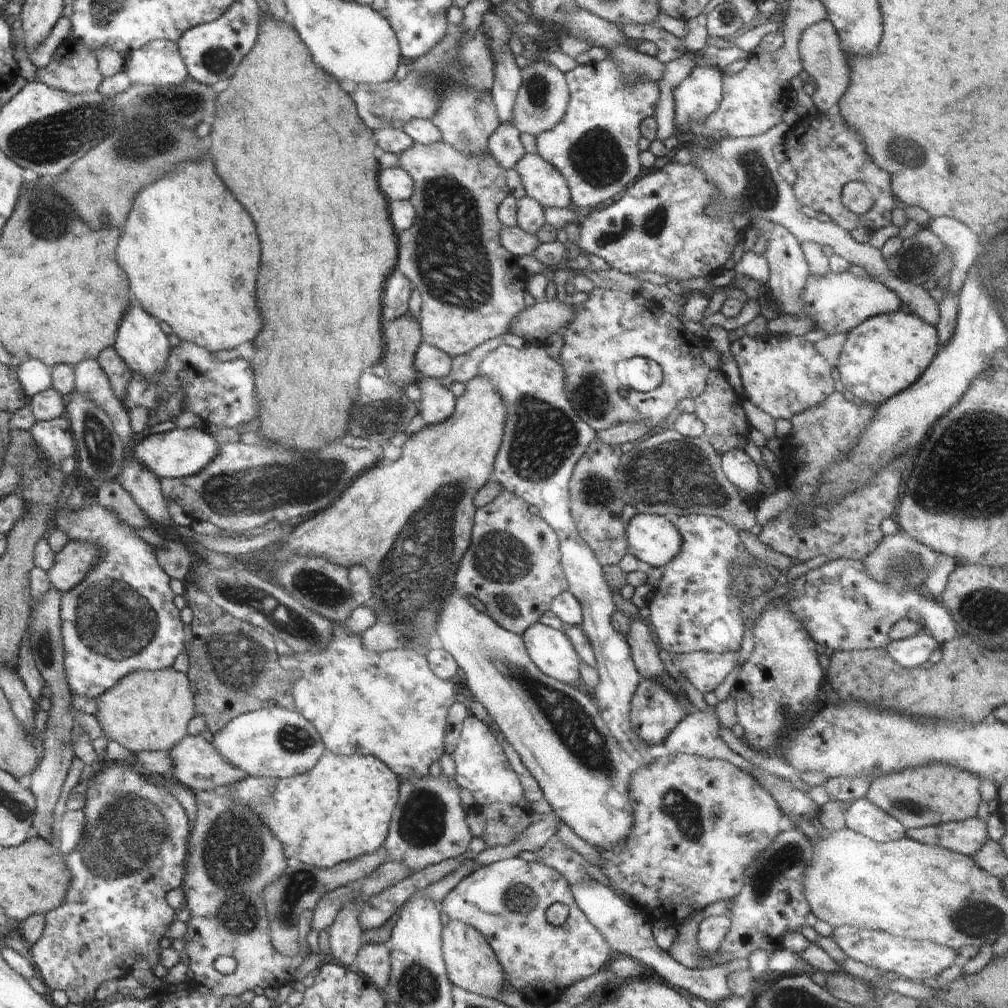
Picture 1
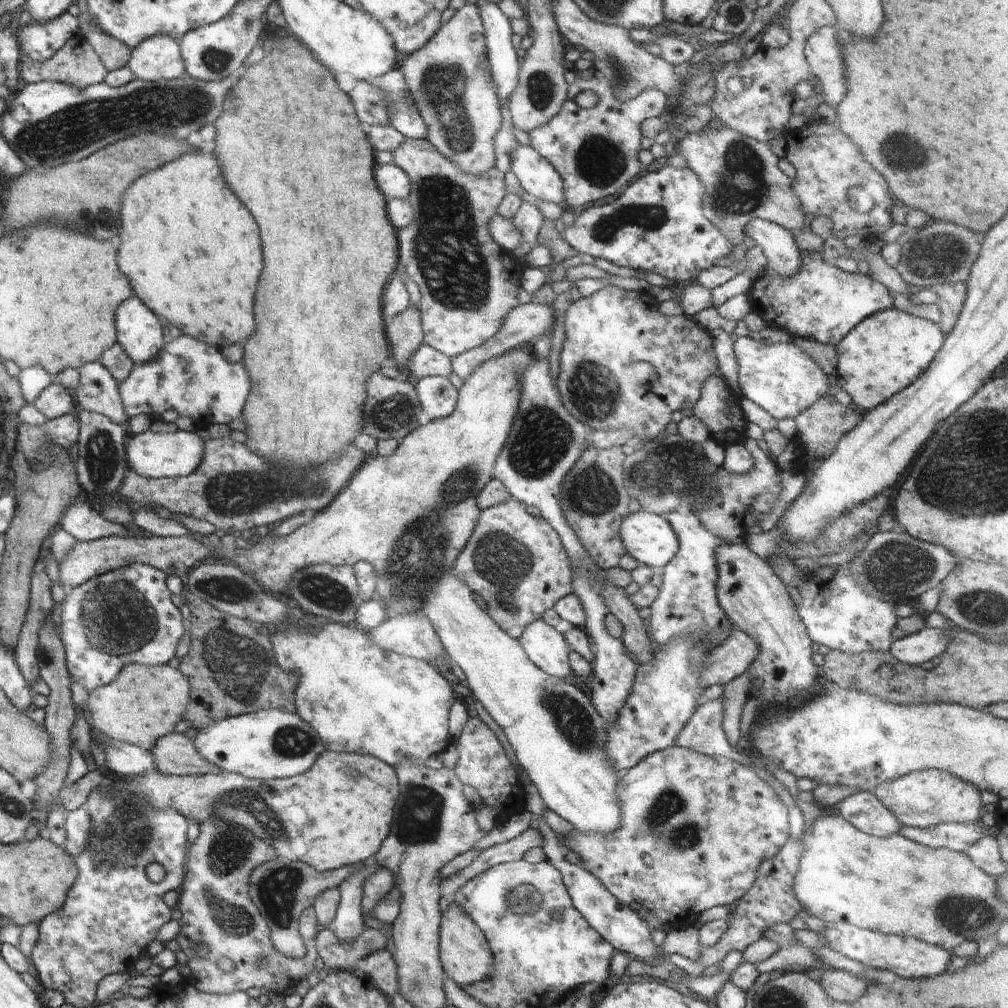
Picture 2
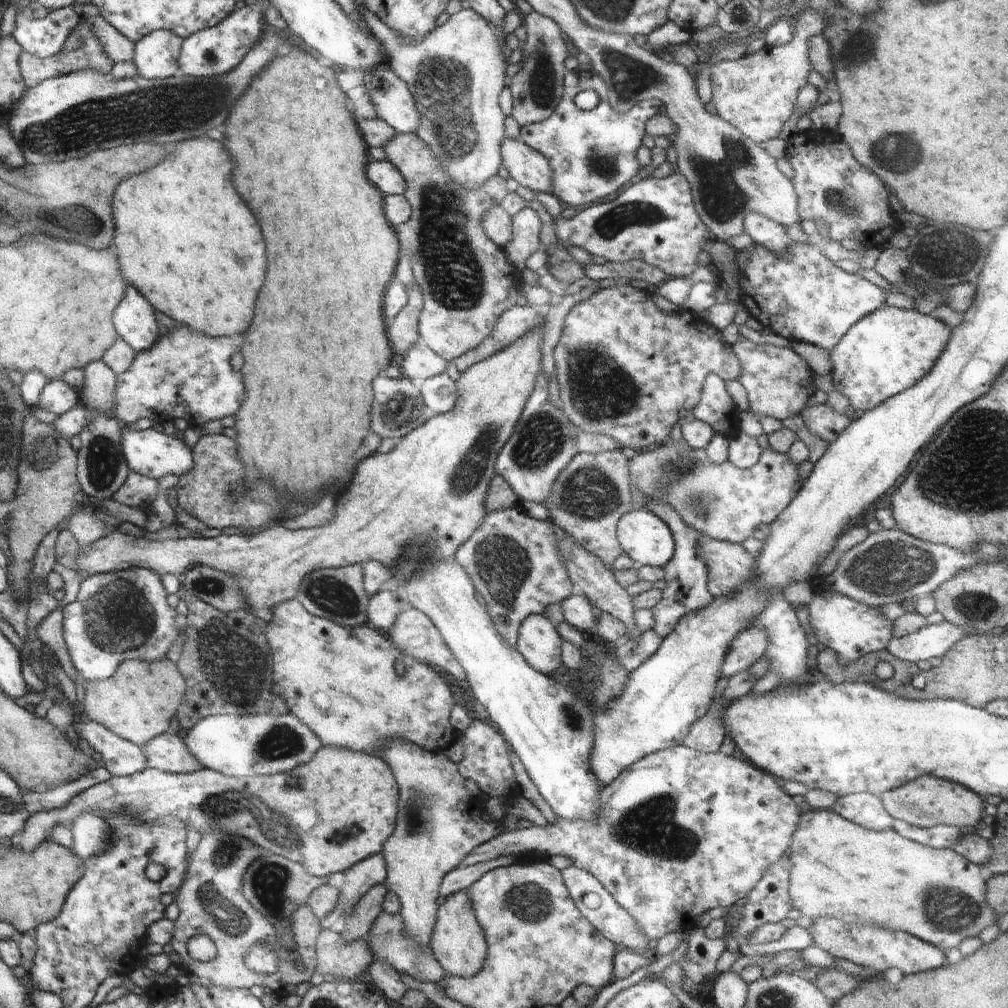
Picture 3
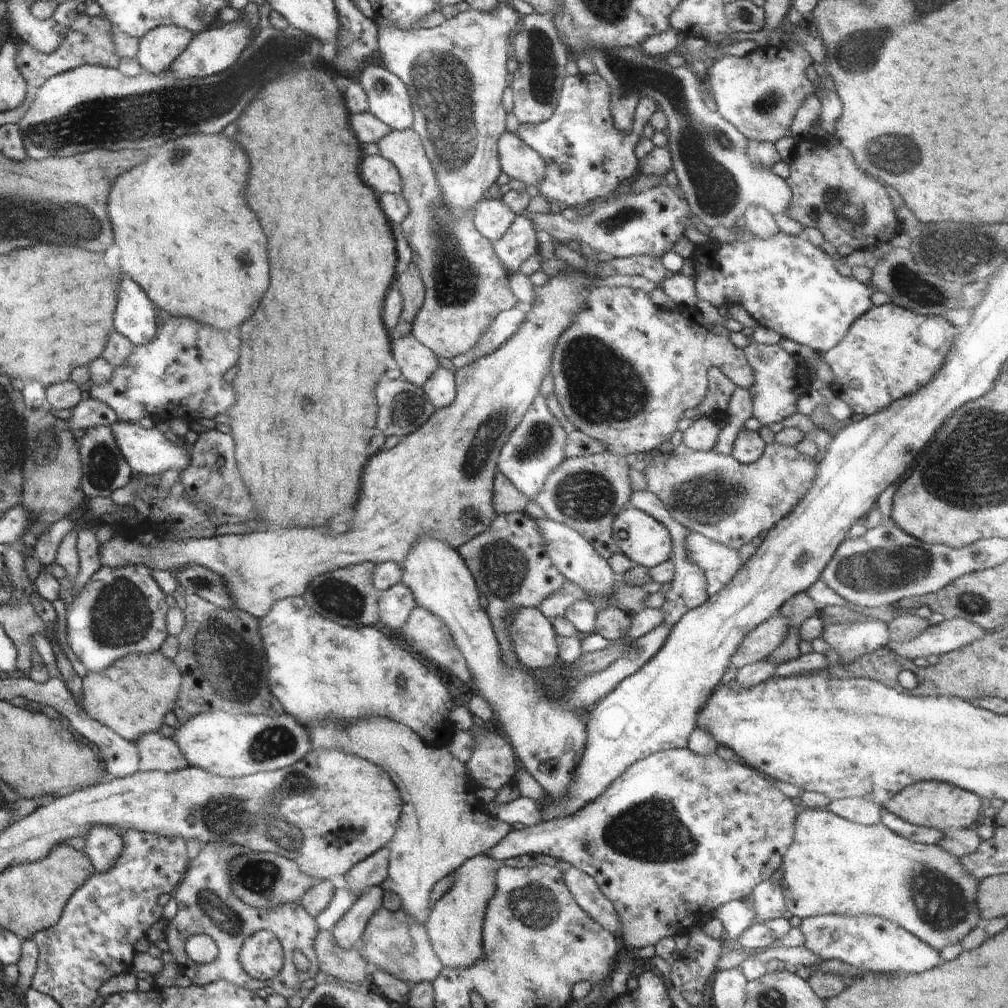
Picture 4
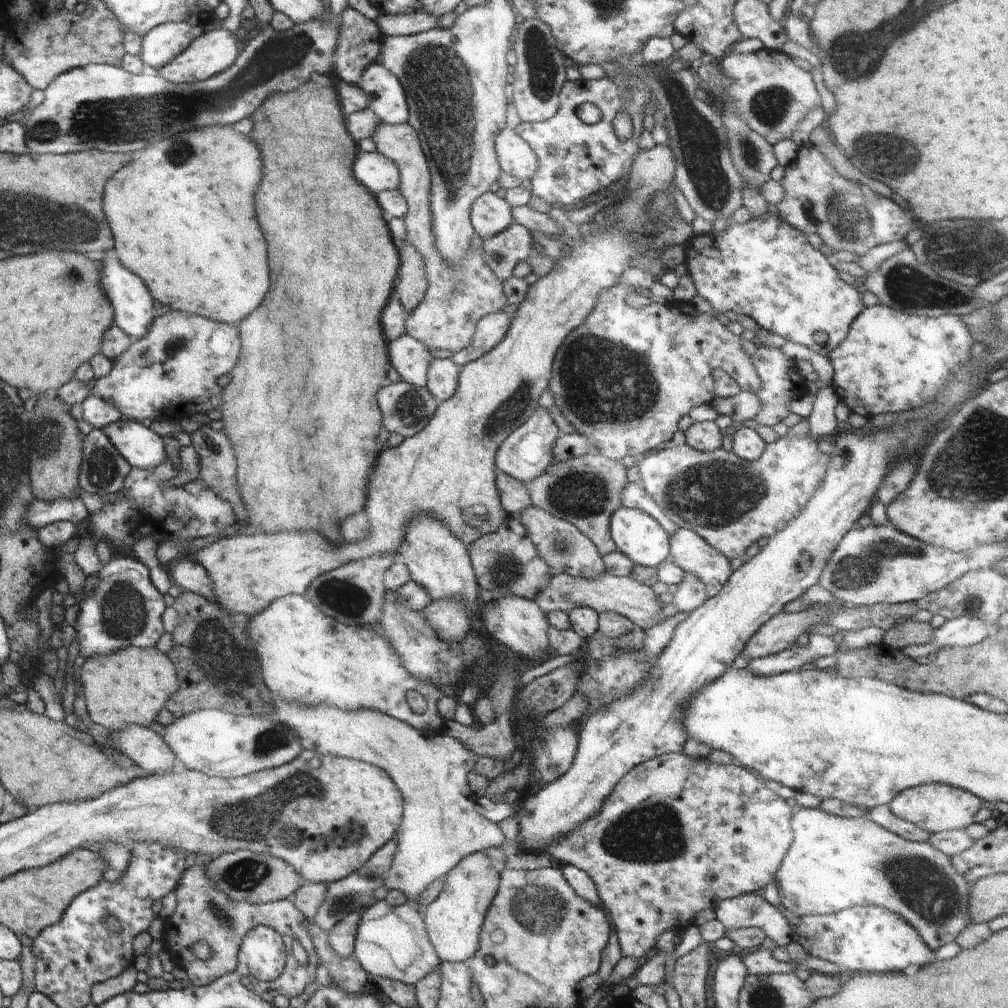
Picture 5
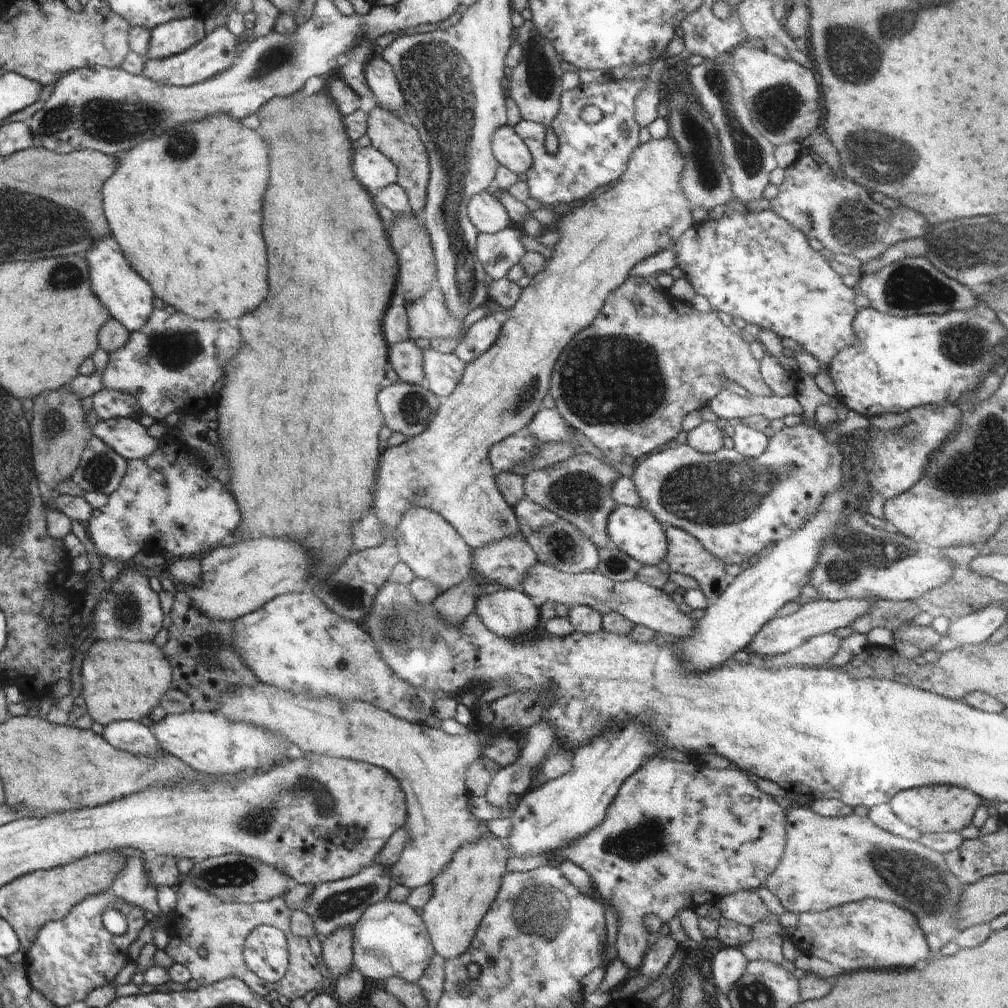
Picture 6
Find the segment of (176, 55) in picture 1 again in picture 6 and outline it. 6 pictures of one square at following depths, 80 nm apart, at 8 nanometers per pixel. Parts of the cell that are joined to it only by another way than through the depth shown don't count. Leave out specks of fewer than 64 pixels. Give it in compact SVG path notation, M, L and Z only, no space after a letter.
M189 16L154 27L147 58L161 59L187 51L206 36L203 22L202 19Z

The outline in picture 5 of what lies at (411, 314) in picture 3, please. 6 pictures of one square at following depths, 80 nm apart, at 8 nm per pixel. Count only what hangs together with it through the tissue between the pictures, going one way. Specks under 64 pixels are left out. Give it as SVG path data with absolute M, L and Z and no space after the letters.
M408 239L400 246L400 258L402 258L402 266L398 272L400 280L396 284L396 292L404 310L410 314L423 299L429 285L426 278L425 258Z

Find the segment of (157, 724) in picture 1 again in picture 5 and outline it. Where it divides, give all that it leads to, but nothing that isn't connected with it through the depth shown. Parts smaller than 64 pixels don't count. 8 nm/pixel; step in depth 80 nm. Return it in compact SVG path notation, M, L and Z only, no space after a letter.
M126 647L116 651L114 655L96 655L84 659L79 670L79 680L82 683L83 697L90 718L96 724L108 728L110 732L122 731L131 724L149 727L156 722L156 716L165 708L169 696L178 688L175 664L157 647L138 648Z

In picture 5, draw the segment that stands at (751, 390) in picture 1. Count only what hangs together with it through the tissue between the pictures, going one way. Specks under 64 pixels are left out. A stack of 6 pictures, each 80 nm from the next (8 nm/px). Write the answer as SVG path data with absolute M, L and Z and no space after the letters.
M758 344L751 359L763 384L761 391L756 393L761 398L761 411L754 419L757 425L772 427L790 414L788 403L791 400L802 398L808 393L807 380L799 373L796 361L785 356L780 349Z

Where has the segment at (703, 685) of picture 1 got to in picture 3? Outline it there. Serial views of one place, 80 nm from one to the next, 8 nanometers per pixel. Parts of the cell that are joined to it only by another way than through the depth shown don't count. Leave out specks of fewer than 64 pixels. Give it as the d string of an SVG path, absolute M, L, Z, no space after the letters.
M762 627L744 629L732 641L727 650L722 667L722 677L733 677L744 669L749 669L767 652L769 634Z

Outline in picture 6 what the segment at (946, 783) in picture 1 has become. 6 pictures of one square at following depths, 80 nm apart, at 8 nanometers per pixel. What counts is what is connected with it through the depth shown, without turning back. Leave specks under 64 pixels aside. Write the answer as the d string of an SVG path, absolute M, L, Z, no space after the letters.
M926 786L926 788L912 788L898 792L889 805L892 812L902 820L924 833L958 833L964 827L971 824L976 809L983 804L980 798L964 788L954 788L954 786Z

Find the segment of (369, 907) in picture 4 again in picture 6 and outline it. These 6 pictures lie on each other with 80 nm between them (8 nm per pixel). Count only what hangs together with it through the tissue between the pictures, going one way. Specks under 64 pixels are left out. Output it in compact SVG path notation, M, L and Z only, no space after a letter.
M342 928L320 939L322 962L333 978L346 975L353 964L353 929Z

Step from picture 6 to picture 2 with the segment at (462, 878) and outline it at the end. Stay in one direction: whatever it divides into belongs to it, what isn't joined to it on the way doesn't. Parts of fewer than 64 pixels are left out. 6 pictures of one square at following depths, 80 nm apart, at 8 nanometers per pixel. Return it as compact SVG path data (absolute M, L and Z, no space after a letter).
M450 903L443 912L439 930L439 959L446 976L458 986L481 986L492 982L495 975L493 952L480 927L458 905Z

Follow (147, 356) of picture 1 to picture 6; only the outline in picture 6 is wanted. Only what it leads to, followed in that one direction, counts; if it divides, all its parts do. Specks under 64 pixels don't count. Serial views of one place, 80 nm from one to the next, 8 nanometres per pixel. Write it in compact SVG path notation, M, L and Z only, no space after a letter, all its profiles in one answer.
M112 236L96 240L92 250L88 249L88 264L92 264L92 292L96 292L96 296L111 316L119 320L130 332L143 327L153 313L154 294L148 282L144 282L130 263L126 262L118 242Z

